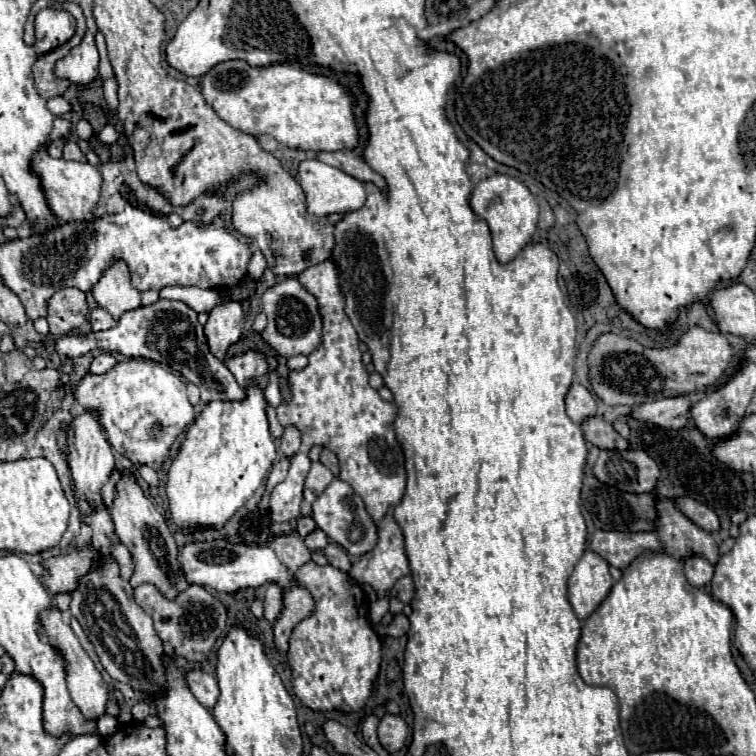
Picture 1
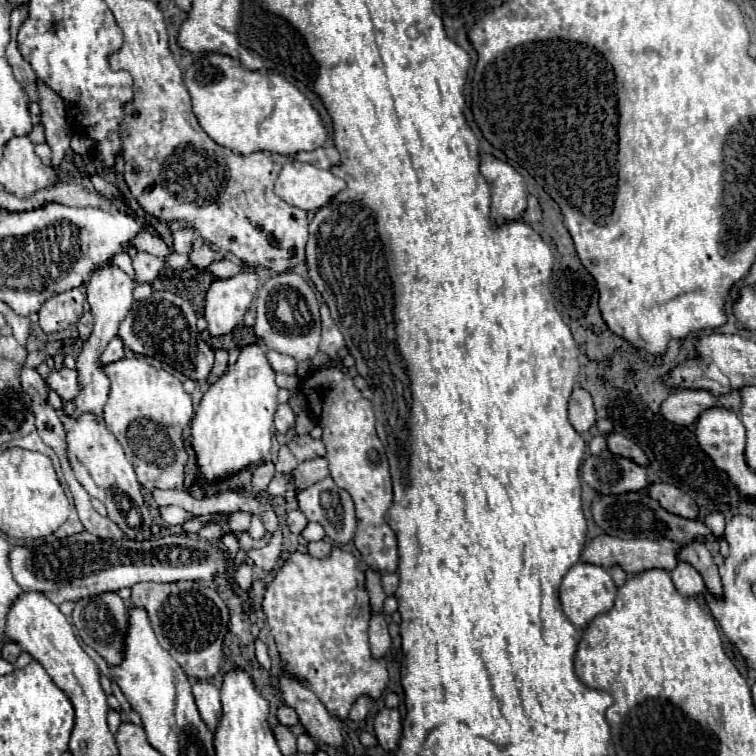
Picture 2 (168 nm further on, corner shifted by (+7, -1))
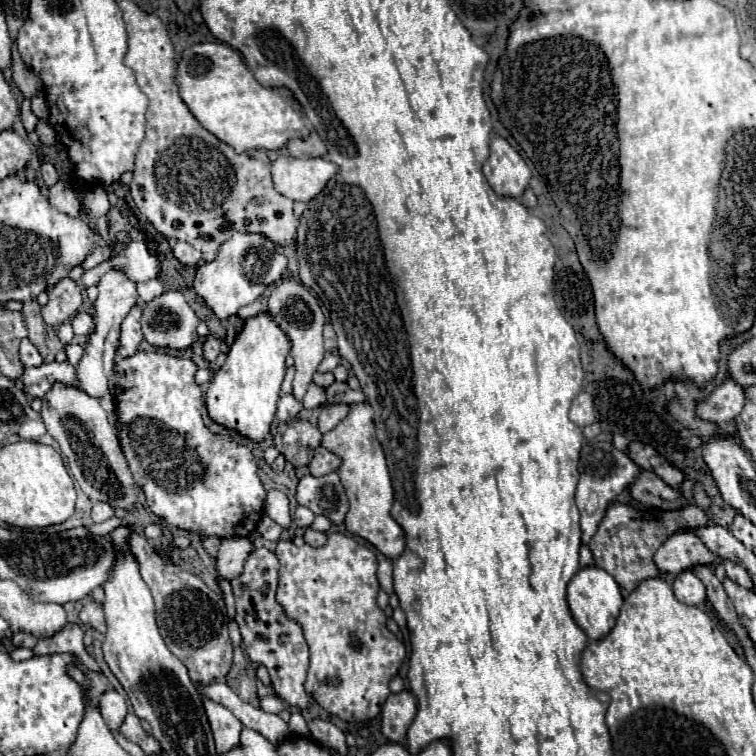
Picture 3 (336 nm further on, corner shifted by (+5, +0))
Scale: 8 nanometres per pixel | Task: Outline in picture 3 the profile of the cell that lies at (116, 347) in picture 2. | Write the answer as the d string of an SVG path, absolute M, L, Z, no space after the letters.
M138 302L130 314L124 318L120 326L120 344L118 344L118 356L126 358L138 352L138 344L142 342L140 332L140 316L142 316L142 302Z

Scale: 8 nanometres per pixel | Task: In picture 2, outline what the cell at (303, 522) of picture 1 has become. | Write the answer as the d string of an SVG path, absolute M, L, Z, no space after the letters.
M300 509L288 511L288 527L290 527L290 531L292 531L294 535L302 533L302 529L306 527L306 523L308 523L308 519L304 517L304 513L302 513Z

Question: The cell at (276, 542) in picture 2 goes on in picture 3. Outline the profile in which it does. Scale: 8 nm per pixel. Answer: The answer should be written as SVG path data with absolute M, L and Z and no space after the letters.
M270 490L264 502L264 512L284 530L290 526L290 506L288 506L288 498L284 492Z

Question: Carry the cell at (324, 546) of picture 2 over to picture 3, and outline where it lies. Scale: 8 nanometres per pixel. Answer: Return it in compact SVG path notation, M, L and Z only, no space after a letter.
M308 528L306 534L304 534L304 540L306 540L306 544L310 544L310 546L314 546L314 548L322 548L322 546L326 544L326 534Z

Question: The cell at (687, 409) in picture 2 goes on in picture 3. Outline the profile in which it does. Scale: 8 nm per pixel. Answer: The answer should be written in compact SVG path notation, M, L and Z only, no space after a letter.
M732 380L722 382L712 390L708 398L696 400L696 416L714 422L714 424L724 424L734 420L744 406L744 388L738 386Z

